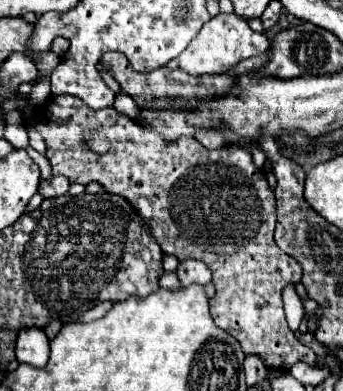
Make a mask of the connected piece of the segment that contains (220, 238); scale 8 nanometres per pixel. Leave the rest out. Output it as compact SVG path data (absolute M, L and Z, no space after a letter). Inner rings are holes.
M55 96L45 104L33 108L27 118L43 136L47 144L47 160L51 164L53 176L61 174L69 182L101 184L109 194L123 196L141 218L151 228L155 242L161 246L163 254L183 260L203 260L213 272L215 296L211 300L211 316L219 328L231 334L243 348L245 356L257 354L267 368L289 370L297 362L315 364L317 356L311 348L303 346L295 334L289 330L281 292L287 284L297 284L303 270L295 258L277 248L273 240L275 228L275 194L267 184L263 170L253 166L251 154L241 146L225 146L209 150L201 146L195 138L179 138L177 142L163 142L153 130L147 130L133 122L129 116L117 112L113 106L93 110L73 96ZM83 132L101 132L111 140L111 150L103 156L93 154L85 142Z

